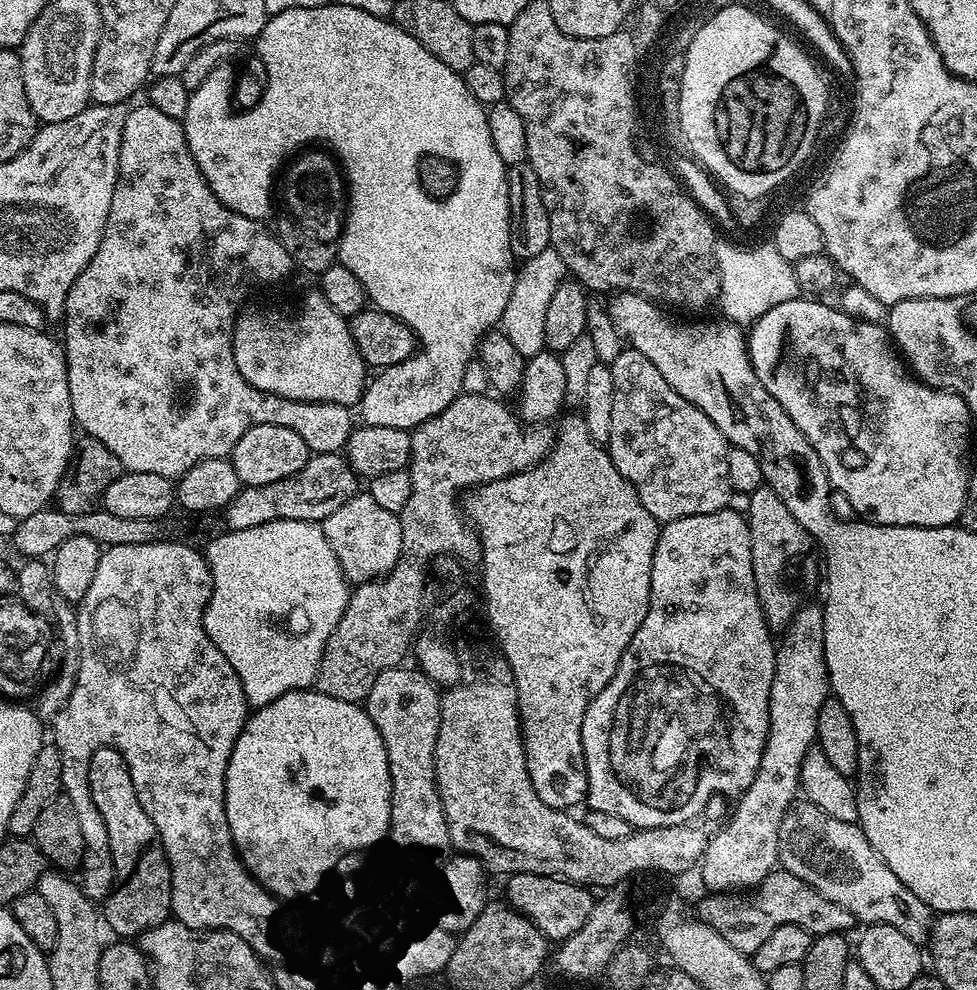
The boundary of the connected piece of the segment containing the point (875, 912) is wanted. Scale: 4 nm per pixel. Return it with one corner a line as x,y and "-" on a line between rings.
801,799
788,807
782,818
778,846
783,871
802,878
802,882
814,886
814,890
830,898
830,902
838,902
838,906
850,910
861,925
885,924
902,930
911,940
924,942
929,939
934,919
932,909
898,882
898,874
882,862
859,823
827,819
818,806

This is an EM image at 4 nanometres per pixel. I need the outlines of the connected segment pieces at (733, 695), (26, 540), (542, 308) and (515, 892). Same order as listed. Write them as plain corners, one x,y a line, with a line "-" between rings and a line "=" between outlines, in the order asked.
728,507
710,514
694,514
686,518
669,520
660,529
660,537
654,550
654,562
650,570
650,602
642,626
634,634
630,646
614,670
614,678
590,702
582,718
580,741
584,751
584,765
588,775
586,804
593,812
614,814
626,818
633,829
665,828
695,821
704,811
712,796
721,798
739,797
754,782
762,758
762,750
768,737
767,692
774,678
776,649
773,629
769,628
758,598
752,565
752,539
748,521
741,513
732,512
=
45,506
41,512
35,512
23,517
19,521
16,533
12,536
12,544
21,552
24,558
48,558
66,542
66,538
85,536
94,538
102,546
142,546
150,539
150,522
146,518
122,518
119,514
105,512
103,507
97,506
91,512
83,512
75,516
66,514
55,506
=
552,247
519,265
514,290
510,292
510,302
506,302
502,321
502,331
506,334
506,338
510,338
510,342
514,342
518,354
530,358
534,354
545,351
546,306
550,306
550,298
554,298
554,290
558,290
558,286
565,283
568,275
567,264
=
513,872
507,877
507,903
518,912
523,912
532,925
549,941
561,942
581,930
590,917
594,896
583,884
573,884
555,876
535,876
529,872

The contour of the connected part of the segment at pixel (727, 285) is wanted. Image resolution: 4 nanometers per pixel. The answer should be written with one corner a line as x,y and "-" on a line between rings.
770,242
756,248
739,248
736,244
716,245
716,269
720,272
718,305
725,317
734,324
751,326
766,310
801,295
791,261
782,258

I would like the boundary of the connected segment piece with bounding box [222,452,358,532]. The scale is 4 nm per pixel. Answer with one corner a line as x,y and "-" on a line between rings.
318,452
309,455
306,466
290,478
278,478
278,482
266,482
266,486
244,486
240,493
222,510
223,527
230,532
250,530
275,520
310,520
322,522
342,502
350,502
358,494
356,471
348,464
347,455
340,452

